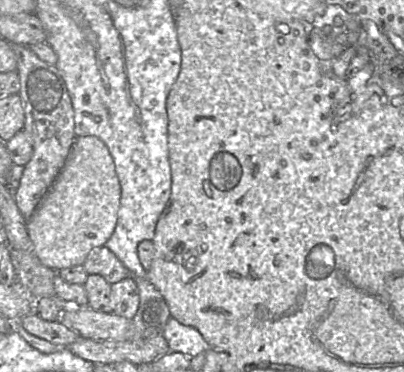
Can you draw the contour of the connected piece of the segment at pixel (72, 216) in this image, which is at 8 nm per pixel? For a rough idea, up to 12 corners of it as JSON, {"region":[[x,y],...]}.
{"region":[[76,137],[27,220],[55,271],[114,232],[120,182],[106,145]]}

